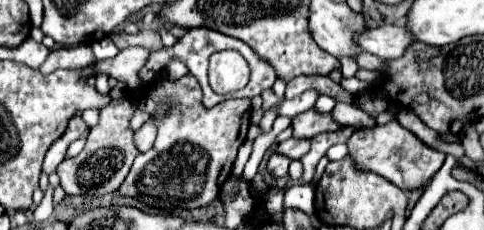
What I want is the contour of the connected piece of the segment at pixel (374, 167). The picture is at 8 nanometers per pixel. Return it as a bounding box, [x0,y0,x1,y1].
[346,121,446,191]

